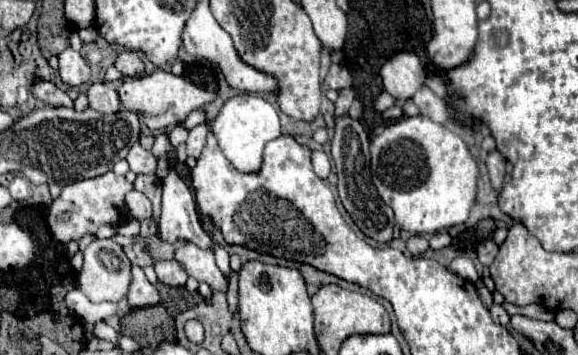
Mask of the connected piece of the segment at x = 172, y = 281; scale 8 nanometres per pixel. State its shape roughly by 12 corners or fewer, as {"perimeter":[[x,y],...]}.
{"perimeter":[[156,261],[158,281],[182,287],[188,275],[174,261]]}

